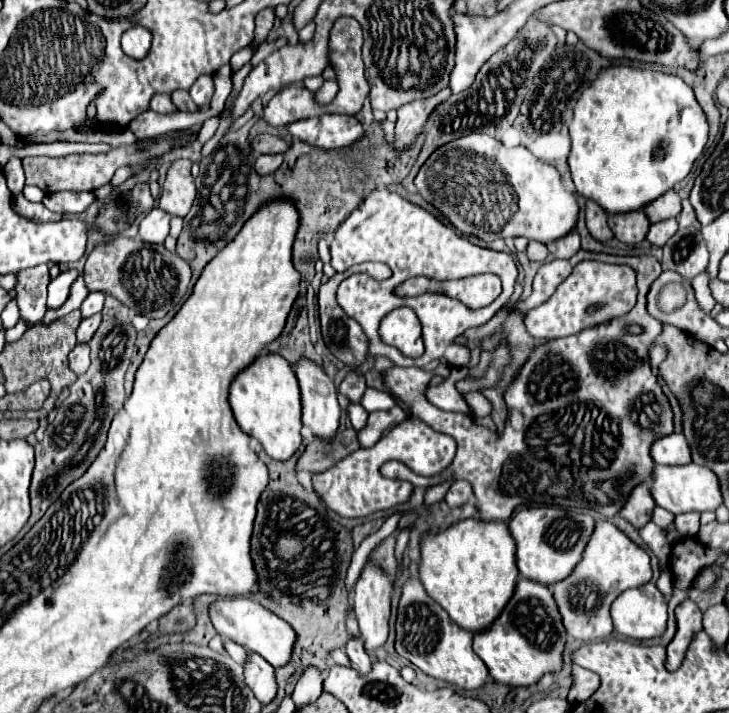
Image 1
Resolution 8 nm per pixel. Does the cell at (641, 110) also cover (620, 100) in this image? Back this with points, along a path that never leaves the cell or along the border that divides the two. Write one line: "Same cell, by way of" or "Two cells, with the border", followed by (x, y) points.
Same cell, by way of (629, 110)

